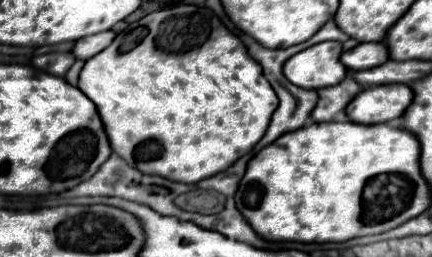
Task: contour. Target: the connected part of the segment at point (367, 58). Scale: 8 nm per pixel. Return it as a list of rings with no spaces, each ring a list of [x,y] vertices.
[[[361,43],[351,51],[341,55],[343,65],[349,71],[365,71],[369,67],[379,67],[381,63],[389,61],[389,51],[385,43]]]

